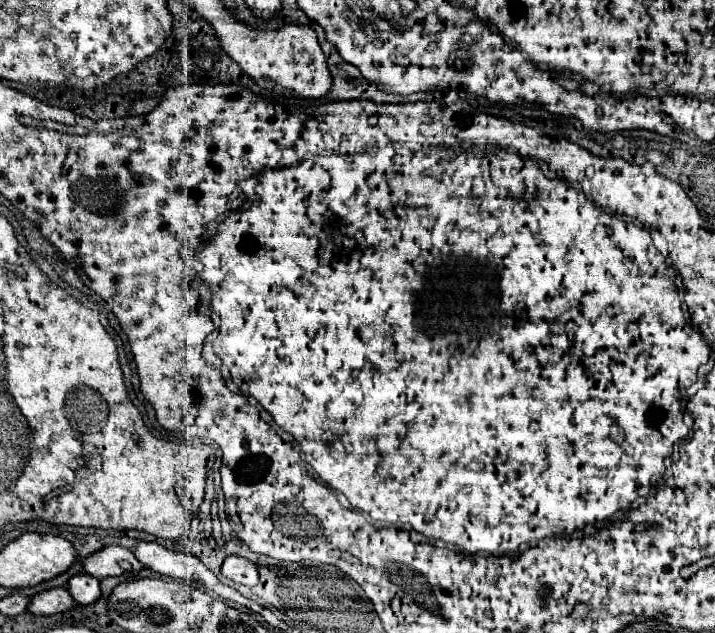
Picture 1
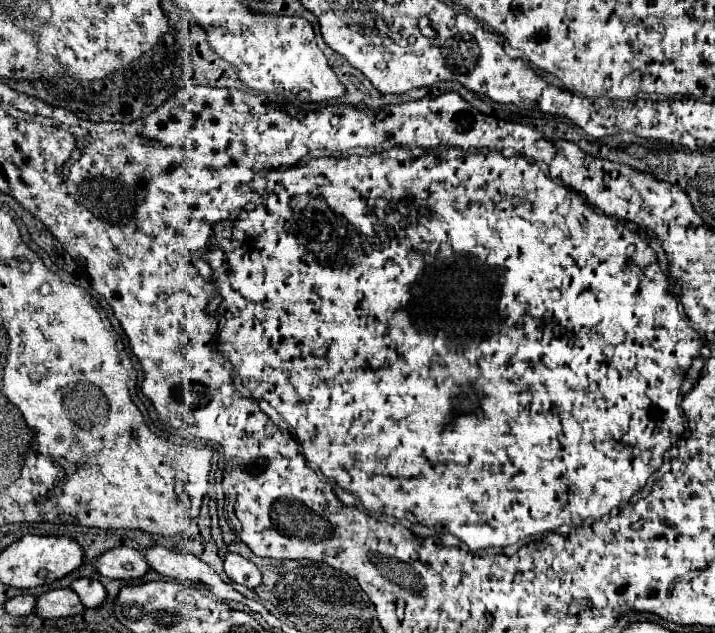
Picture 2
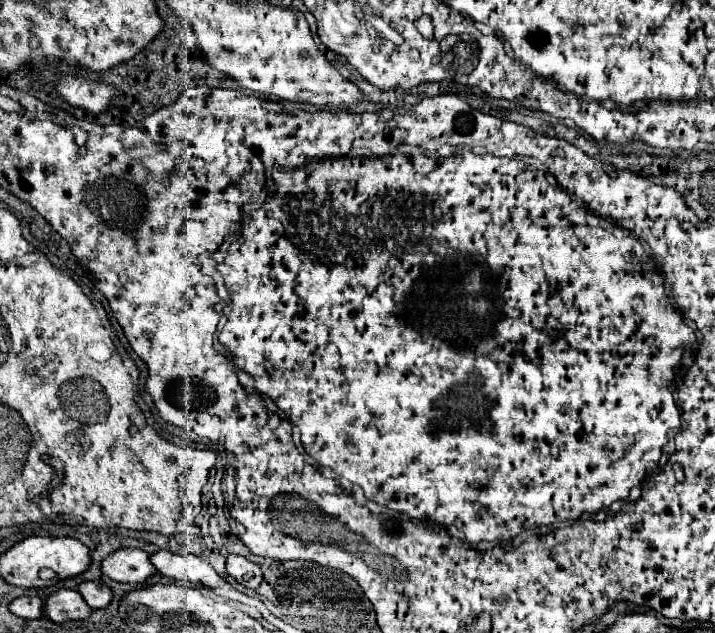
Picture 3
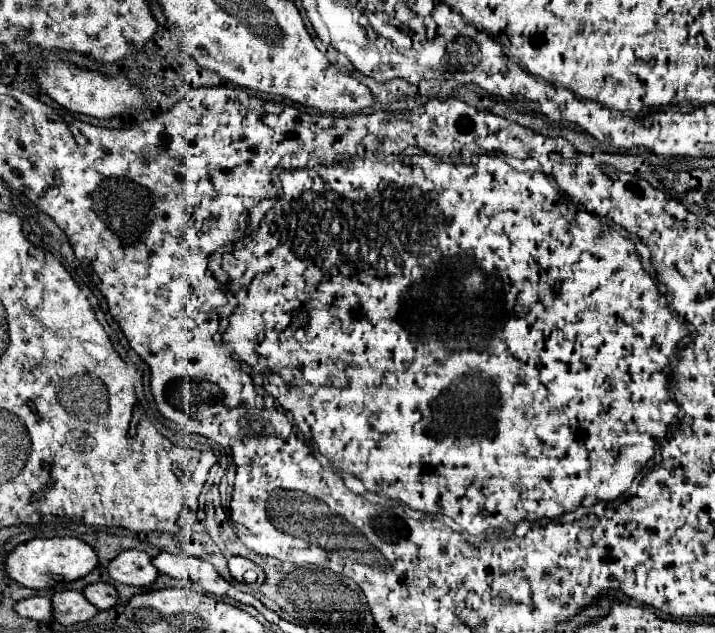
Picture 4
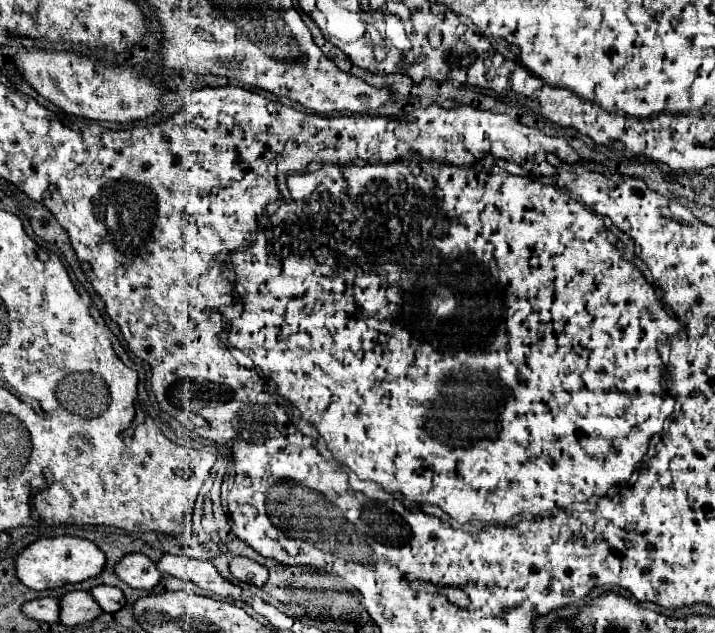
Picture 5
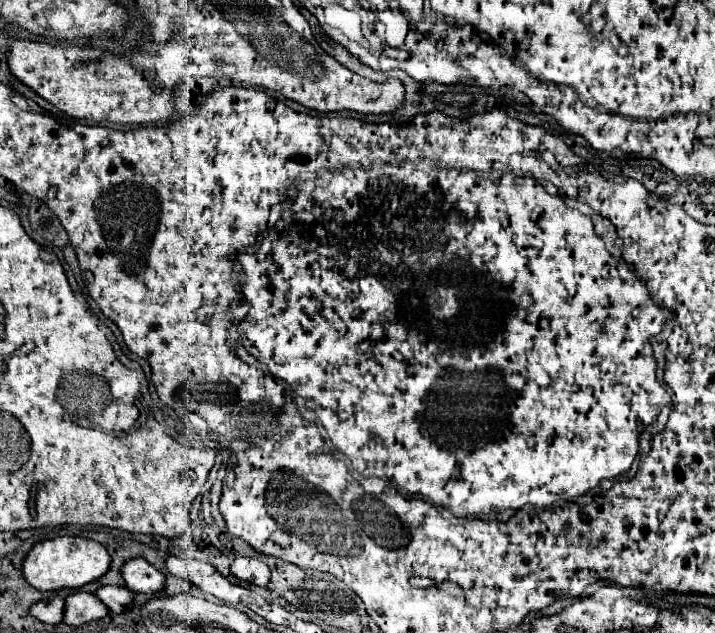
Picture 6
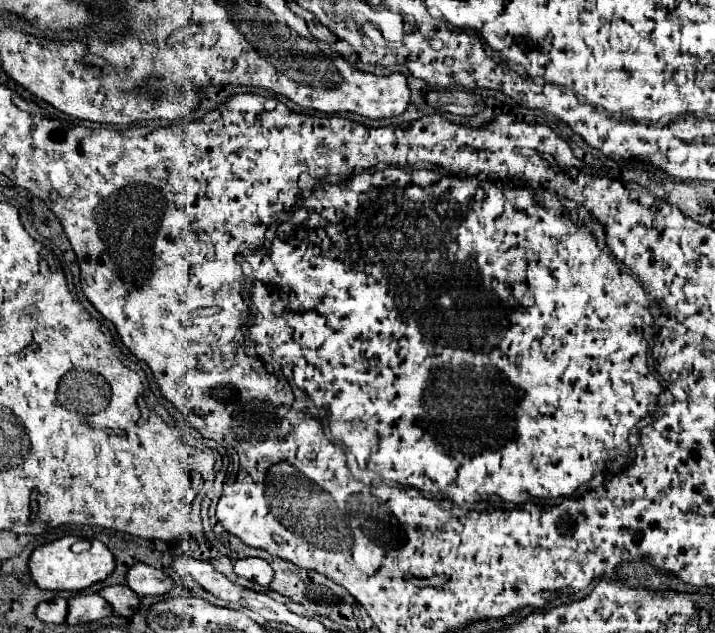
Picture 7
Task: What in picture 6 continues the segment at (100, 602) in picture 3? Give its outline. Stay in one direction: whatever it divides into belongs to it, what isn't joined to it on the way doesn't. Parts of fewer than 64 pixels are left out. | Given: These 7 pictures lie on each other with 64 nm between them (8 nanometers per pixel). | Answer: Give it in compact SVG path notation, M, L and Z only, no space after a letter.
M102 586L96 590L96 596L112 614L120 614L132 606L132 592L120 586Z

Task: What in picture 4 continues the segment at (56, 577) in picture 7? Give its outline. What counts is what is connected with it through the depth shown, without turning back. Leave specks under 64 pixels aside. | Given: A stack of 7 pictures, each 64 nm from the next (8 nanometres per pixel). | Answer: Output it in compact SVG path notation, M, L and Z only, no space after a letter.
M32 538L24 544L18 544L4 562L4 572L18 584L34 590L50 588L50 574L58 576L60 580L78 580L86 574L90 574L98 564L98 556L92 546L78 538Z

